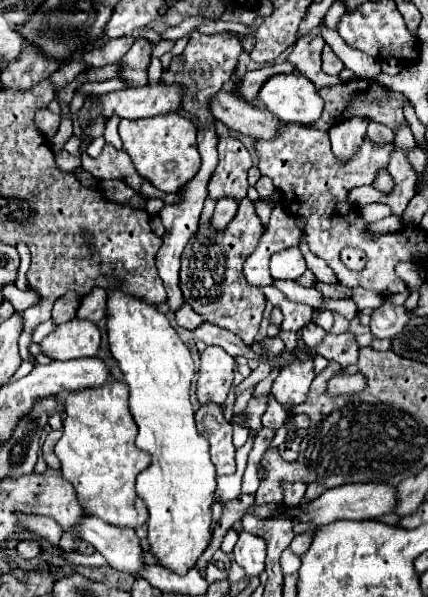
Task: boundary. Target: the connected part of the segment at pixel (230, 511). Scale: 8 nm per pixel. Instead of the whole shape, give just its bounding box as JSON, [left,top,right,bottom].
[200,494,254,576]

